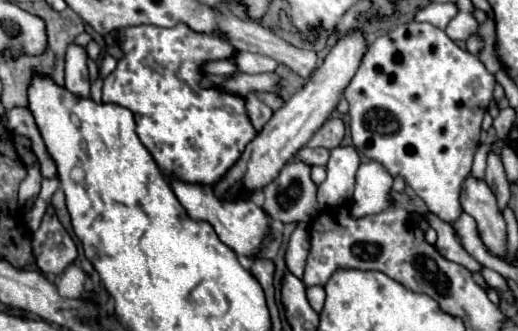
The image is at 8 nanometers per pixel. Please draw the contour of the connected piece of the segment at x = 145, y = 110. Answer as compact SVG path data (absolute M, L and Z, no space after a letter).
M186 25L174 29L128 27L118 31L118 39L124 57L104 79L102 101L118 103L134 113L140 141L166 177L174 175L188 183L218 183L224 171L238 161L246 143L256 137L242 97L200 87L200 65L208 59L232 57L234 47L216 35L194 33Z

